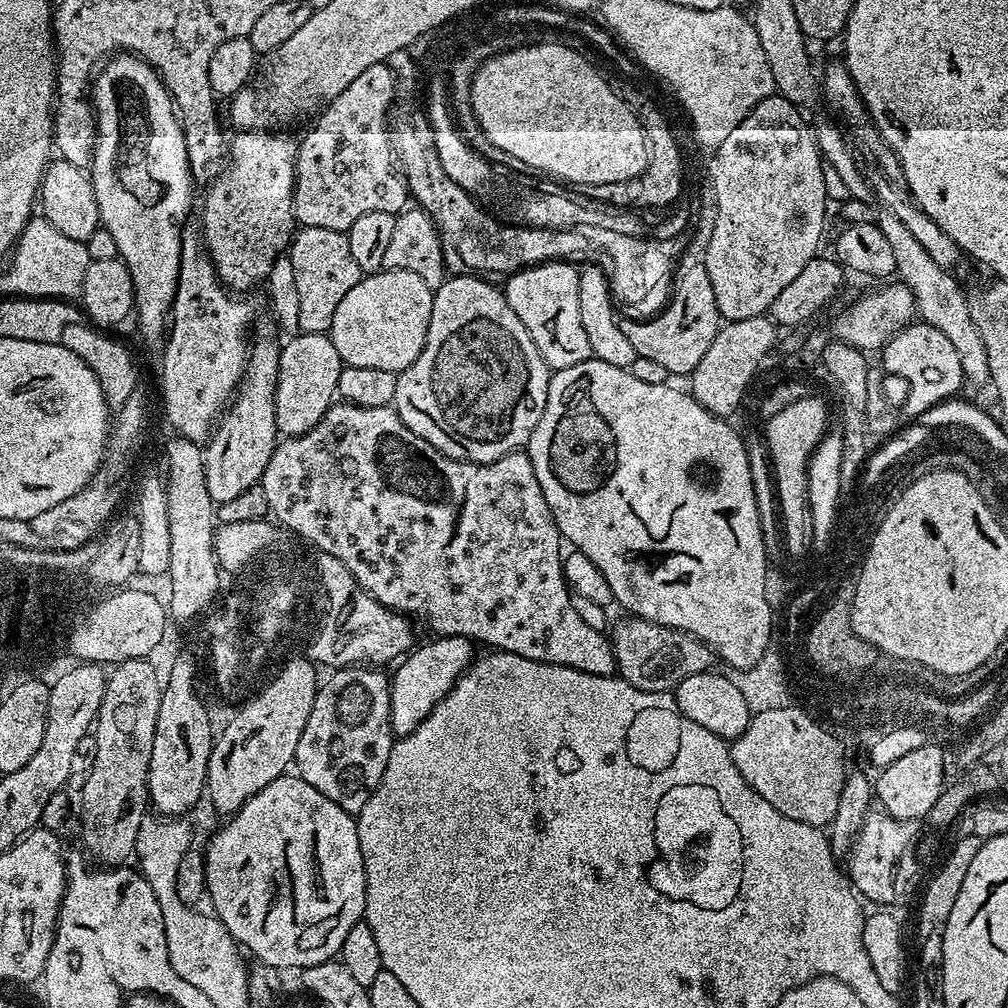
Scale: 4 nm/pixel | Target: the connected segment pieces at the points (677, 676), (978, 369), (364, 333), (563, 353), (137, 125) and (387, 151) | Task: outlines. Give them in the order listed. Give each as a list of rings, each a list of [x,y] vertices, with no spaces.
[[[624,619],[628,620],[611,629],[610,639],[616,655],[616,672],[621,680],[630,682],[630,686],[647,692],[672,692],[686,678],[690,678],[690,674],[702,674],[713,667],[712,649],[697,636],[649,620]]]
[[[881,211],[877,215],[876,227],[886,234],[886,242],[890,242],[896,263],[895,275],[907,286],[916,300],[916,312],[925,324],[934,326],[954,345],[958,353],[958,362],[962,362],[962,374],[965,381],[971,384],[987,385],[990,381],[990,362],[986,362],[986,346],[982,343],[982,334],[978,334],[978,326],[974,326],[974,318],[970,318],[968,297],[965,289],[955,280],[953,273],[947,268],[938,266],[921,243],[906,230],[906,226],[892,212]]]
[[[381,270],[365,275],[358,286],[338,302],[338,310],[334,310],[330,329],[334,350],[338,350],[347,366],[370,366],[370,370],[390,370],[397,374],[404,372],[406,366],[422,354],[426,330],[430,326],[433,295],[433,289],[428,288],[418,274],[410,274],[410,270]]]
[[[545,262],[512,272],[508,285],[503,285],[504,297],[510,302],[510,310],[522,318],[522,326],[530,330],[538,354],[548,363],[549,369],[566,370],[566,366],[578,366],[578,362],[593,359],[590,341],[582,326],[582,309],[578,302],[577,265],[572,262]]]
[[[113,54],[99,65],[90,80],[90,99],[96,114],[96,141],[92,147],[90,175],[94,199],[98,202],[100,227],[110,230],[118,246],[118,257],[130,270],[134,282],[136,302],[134,320],[140,323],[140,332],[148,340],[165,335],[170,324],[172,303],[180,277],[180,251],[186,235],[184,223],[192,206],[194,181],[188,166],[184,142],[184,125],[180,123],[176,105],[168,87],[139,56]]]
[[[387,63],[375,64],[374,66],[366,66],[366,70],[362,70],[362,74],[358,74],[358,78],[354,78],[354,82],[350,82],[350,86],[346,86],[346,90],[342,90],[342,94],[338,94],[338,98],[334,98],[330,103],[315,117],[316,125],[309,130],[304,136],[304,141],[299,141],[296,149],[296,185],[294,186],[294,210],[296,211],[296,219],[305,228],[310,226],[322,226],[322,230],[338,230],[347,233],[350,226],[354,226],[354,222],[358,222],[358,218],[362,218],[362,214],[374,214],[375,212],[395,212],[397,214],[404,211],[410,204],[410,193],[408,185],[404,183],[401,169],[398,167],[396,153],[392,147],[392,138],[388,130],[388,108],[391,106],[396,94],[396,77],[391,70],[388,69]]]

